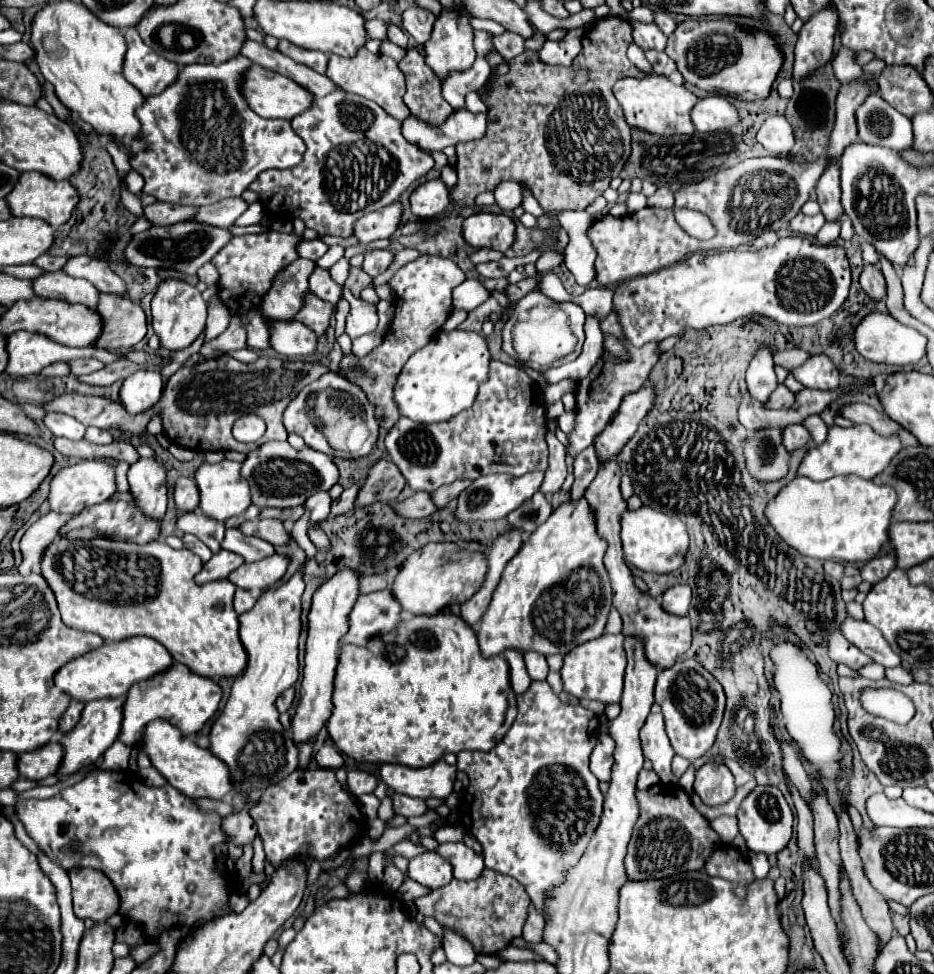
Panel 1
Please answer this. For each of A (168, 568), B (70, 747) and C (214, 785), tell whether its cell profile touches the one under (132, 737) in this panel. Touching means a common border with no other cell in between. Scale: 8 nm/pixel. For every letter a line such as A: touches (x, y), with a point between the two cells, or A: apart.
A: touches (196, 673)
B: touches (121, 718)
C: touches (166, 721)

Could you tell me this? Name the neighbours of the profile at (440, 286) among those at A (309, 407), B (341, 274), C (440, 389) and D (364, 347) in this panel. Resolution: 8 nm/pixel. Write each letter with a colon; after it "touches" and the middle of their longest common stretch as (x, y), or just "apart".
A: touches (364, 395)
B: apart
C: touches (402, 370)
D: touches (370, 350)

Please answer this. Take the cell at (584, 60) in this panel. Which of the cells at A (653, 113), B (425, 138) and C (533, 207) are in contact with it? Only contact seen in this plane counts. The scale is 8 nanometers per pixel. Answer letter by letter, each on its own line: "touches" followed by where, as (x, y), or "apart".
A: touches (618, 100)
B: touches (486, 128)
C: touches (535, 198)

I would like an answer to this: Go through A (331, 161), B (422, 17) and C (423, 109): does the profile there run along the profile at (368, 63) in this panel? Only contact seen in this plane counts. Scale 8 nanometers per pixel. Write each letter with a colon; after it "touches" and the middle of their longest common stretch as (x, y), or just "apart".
A: touches (362, 97)
B: apart
C: touches (405, 88)

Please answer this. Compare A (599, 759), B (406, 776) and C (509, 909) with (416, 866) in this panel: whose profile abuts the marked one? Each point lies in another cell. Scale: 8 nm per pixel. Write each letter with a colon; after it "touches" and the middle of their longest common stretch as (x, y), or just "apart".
A: apart
B: apart
C: touches (443, 885)

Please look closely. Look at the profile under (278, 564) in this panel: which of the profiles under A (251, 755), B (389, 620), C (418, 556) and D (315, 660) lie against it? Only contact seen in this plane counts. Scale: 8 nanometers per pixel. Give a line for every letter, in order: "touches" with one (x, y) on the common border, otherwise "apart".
A: touches (265, 589)
B: apart
C: apart
D: apart

